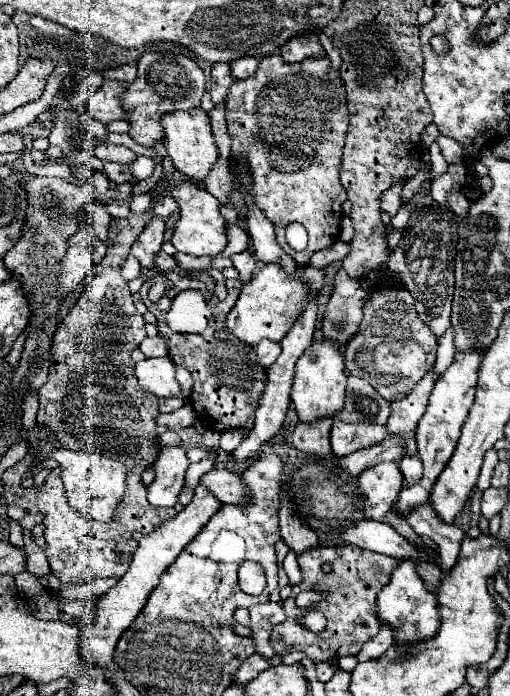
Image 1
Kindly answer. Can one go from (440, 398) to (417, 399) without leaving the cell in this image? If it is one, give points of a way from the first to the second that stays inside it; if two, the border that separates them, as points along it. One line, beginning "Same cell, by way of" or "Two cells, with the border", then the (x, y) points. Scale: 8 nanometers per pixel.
Two cells, with the border (418, 456), (416, 446), (417, 425), (425, 414), (431, 393), (439, 377)

